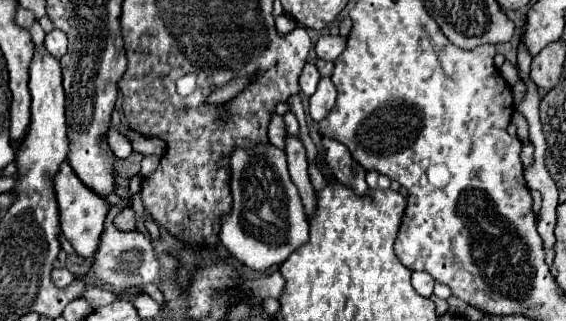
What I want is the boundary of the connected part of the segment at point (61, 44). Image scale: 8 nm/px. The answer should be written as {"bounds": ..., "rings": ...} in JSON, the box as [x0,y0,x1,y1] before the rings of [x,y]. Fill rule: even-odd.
{"bounds":[46,29,68,59],"rings":[[[52,29],[50,33],[46,33],[46,49],[56,57],[60,59],[66,49],[68,49],[68,37],[64,37],[64,33],[60,33],[60,29]]]}

